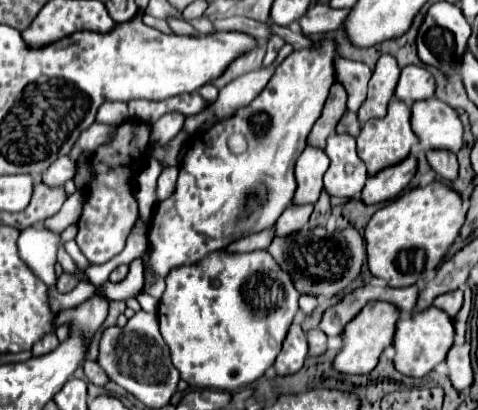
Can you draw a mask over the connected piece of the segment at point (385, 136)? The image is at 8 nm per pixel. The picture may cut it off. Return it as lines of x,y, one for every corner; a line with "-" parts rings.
392,100
388,104
388,114
380,120
368,120
362,126
362,132
356,138
356,142
358,142
358,156
366,164
370,176
378,174
380,170
384,170
392,164
398,164
400,160
404,160
410,154
410,148
416,142
416,136
410,128
410,106
402,104
400,100

